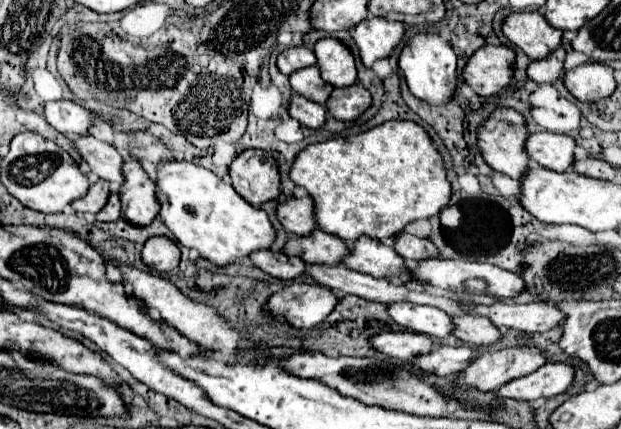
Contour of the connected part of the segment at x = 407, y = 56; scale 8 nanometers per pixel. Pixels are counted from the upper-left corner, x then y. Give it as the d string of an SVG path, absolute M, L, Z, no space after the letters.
M419 32L415 34L405 48L399 52L399 68L407 80L409 90L429 104L445 104L457 86L457 56L449 40L441 38L437 32Z

